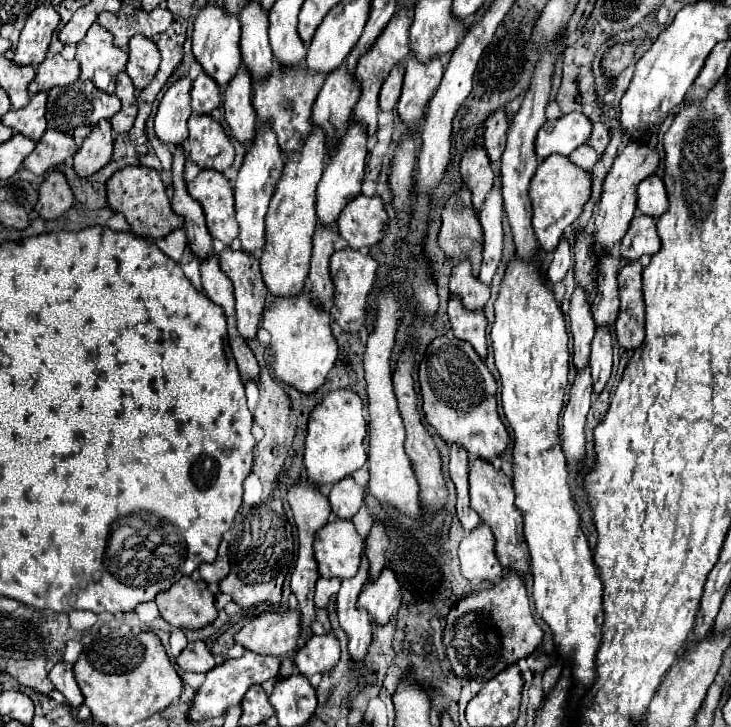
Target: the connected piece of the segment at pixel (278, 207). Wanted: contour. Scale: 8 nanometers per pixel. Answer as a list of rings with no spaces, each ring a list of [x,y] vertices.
[[[313,129],[299,153],[285,157],[283,175],[277,183],[277,191],[269,205],[267,215],[267,245],[261,255],[263,281],[271,295],[293,297],[305,289],[305,281],[311,265],[313,233],[317,229],[315,217],[315,191],[325,169],[325,137],[319,129]]]

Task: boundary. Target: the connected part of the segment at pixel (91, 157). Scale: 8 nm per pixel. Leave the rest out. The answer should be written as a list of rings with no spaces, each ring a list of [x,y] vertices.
[[[109,121],[97,123],[85,137],[79,151],[73,155],[75,171],[79,177],[89,177],[113,159],[113,129]]]

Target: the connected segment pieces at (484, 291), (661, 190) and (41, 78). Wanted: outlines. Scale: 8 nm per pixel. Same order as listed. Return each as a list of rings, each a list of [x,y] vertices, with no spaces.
[[[459,263],[453,267],[451,281],[449,281],[451,295],[459,297],[467,311],[483,311],[485,303],[489,301],[489,287],[485,287],[479,279],[471,275],[471,263]]]
[[[649,175],[643,183],[639,183],[637,197],[639,197],[637,199],[637,209],[643,215],[649,215],[649,217],[657,219],[669,209],[665,185],[663,185],[661,177],[657,177],[657,175]]]
[[[61,55],[47,57],[39,67],[37,75],[29,85],[29,93],[35,95],[39,91],[49,91],[57,85],[71,85],[79,77],[79,61],[63,59]]]

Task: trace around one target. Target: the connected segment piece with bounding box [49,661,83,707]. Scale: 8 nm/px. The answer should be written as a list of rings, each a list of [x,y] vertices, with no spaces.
[[[59,661],[51,671],[49,671],[49,679],[55,685],[55,689],[59,693],[63,693],[63,697],[69,701],[71,707],[79,707],[83,705],[83,695],[77,687],[77,681],[73,677],[73,665]]]

